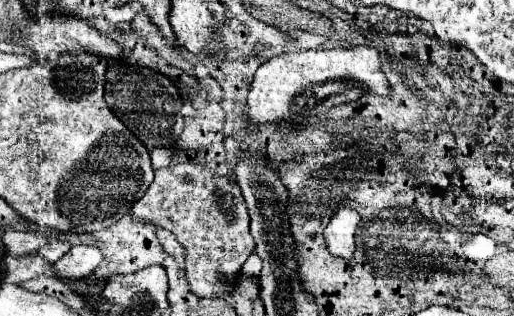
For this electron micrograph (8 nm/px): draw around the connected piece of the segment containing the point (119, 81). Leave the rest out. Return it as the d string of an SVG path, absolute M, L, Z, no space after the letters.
M116 61L106 69L106 103L122 119L122 123L138 135L146 149L174 147L180 133L184 131L184 99L176 85L150 67Z

